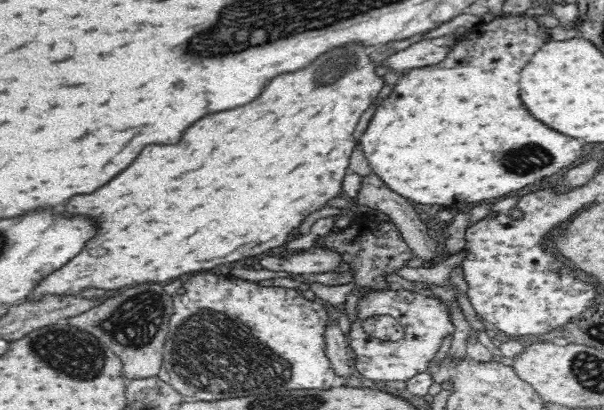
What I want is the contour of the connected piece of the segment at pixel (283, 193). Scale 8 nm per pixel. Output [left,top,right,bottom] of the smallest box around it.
[29,45,383,301]

